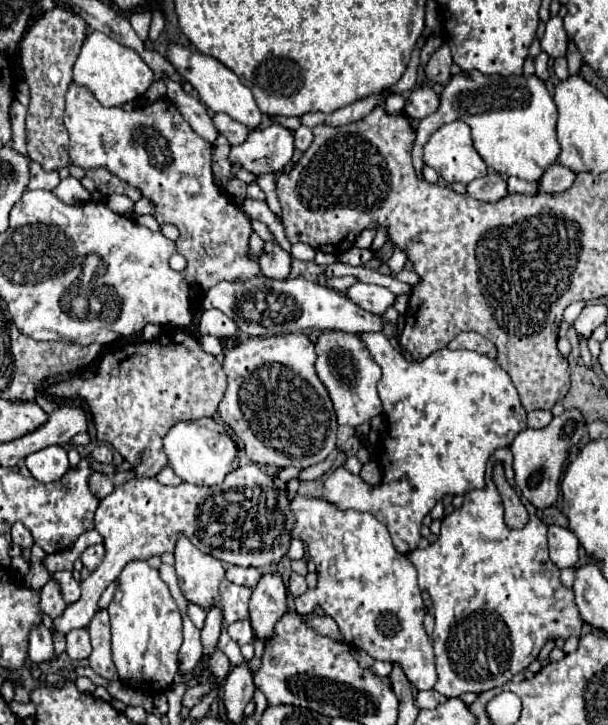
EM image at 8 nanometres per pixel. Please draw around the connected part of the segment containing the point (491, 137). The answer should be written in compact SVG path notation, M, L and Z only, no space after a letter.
M477 71L471 73L471 77L465 77L463 73L461 75L455 75L451 77L451 81L441 89L439 93L439 109L421 119L419 127L417 127L417 141L415 141L415 147L413 147L413 167L415 171L421 175L421 167L423 167L423 147L425 143L429 141L429 137L439 129L443 127L443 123L451 123L455 119L461 119L465 121L469 127L471 127L471 133L473 133L473 145L477 149L477 153L483 157L483 161L495 169L497 173L501 175L515 175L519 179L525 179L525 181L539 181L543 171L547 171L559 157L561 153L561 147L557 143L557 135L555 135L555 123L557 123L557 107L545 87L545 83L541 79L537 79L535 75L525 79L523 75L521 77L499 77L499 75L493 75L493 77L485 77L485 75L477 75Z

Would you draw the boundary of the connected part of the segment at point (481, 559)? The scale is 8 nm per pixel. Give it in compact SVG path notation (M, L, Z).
M509 447L497 449L485 473L485 489L473 489L465 493L465 501L451 515L443 517L441 533L435 543L427 549L413 549L407 559L415 565L419 573L419 589L427 591L431 597L431 607L427 613L435 619L433 649L437 657L437 683L435 691L445 697L459 697L461 693L473 691L483 693L493 687L501 687L513 679L513 675L527 669L531 661L537 659L541 647L547 639L557 637L579 637L583 621L575 605L575 595L559 583L559 569L551 563L547 553L547 525L537 517L535 507L523 499L529 513L529 523L523 529L509 529L503 521L503 503L493 485L491 469L495 461L503 461L507 483L517 489L513 475L513 455Z

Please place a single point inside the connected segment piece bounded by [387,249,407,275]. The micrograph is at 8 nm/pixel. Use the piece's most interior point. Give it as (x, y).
(398, 259)

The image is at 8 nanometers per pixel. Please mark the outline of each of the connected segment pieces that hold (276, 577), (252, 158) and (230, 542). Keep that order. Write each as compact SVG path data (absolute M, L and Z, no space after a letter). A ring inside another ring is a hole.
M263 573L249 601L251 627L259 639L273 635L273 625L287 611L287 587L281 573Z
M273 123L265 129L253 129L245 143L233 145L231 165L241 165L253 175L283 171L293 157L293 131Z
M255 463L237 467L221 485L213 487L197 487L191 483L167 487L157 479L139 477L125 481L115 487L111 495L101 499L95 513L95 529L103 535L105 559L81 581L81 599L55 619L57 631L67 635L73 629L87 627L95 615L101 593L117 579L121 569L133 559L173 553L179 535L185 535L203 553L229 565L255 569L277 565L287 555L295 529L295 515L289 503L287 493Z

